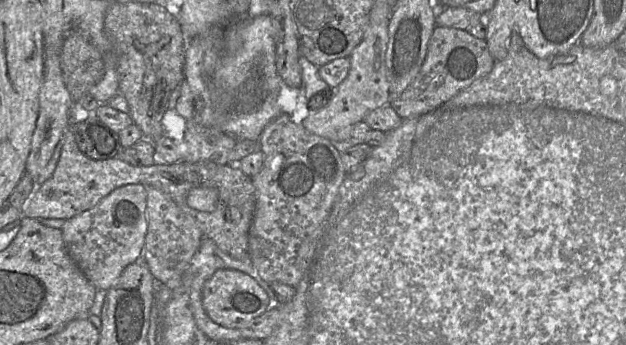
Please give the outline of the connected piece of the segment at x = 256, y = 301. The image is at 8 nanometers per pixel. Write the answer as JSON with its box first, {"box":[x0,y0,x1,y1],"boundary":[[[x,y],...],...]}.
{"box":[202,269,270,329],"boundary":[[[218,269],[205,282],[202,304],[209,318],[223,327],[239,329],[270,307],[269,297],[249,275],[232,269]]]}

